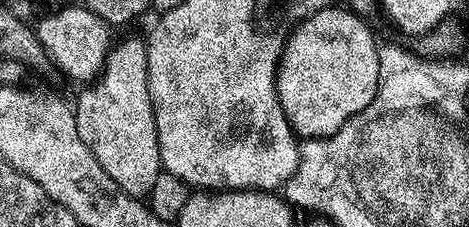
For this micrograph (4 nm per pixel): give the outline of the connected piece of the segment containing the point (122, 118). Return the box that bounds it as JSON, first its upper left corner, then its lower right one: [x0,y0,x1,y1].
[73,37,164,199]

